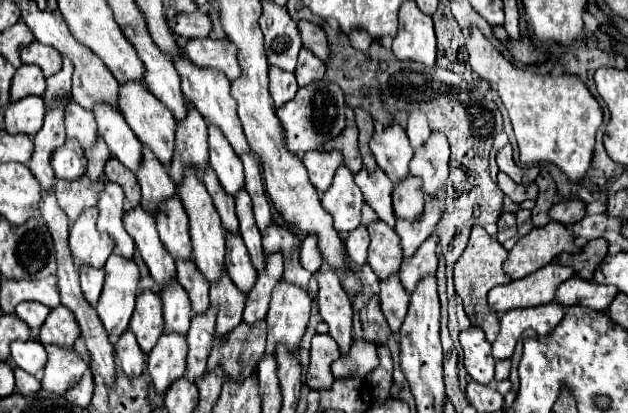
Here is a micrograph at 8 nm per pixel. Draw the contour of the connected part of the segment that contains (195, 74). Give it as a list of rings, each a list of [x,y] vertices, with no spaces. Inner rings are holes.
[[[181,51],[179,61],[175,61],[175,67],[177,67],[177,71],[179,71],[181,89],[183,89],[183,93],[185,93],[187,103],[191,103],[191,105],[207,119],[207,123],[217,125],[217,127],[221,129],[221,133],[223,133],[225,139],[231,143],[231,147],[233,147],[233,151],[235,151],[237,155],[243,155],[243,153],[253,155],[253,151],[249,149],[249,143],[247,143],[247,139],[245,139],[245,133],[243,133],[243,129],[241,129],[241,121],[239,121],[239,117],[237,117],[237,103],[235,103],[235,99],[233,99],[231,93],[229,93],[229,79],[227,79],[223,73],[217,73],[217,71],[211,71],[211,69],[199,69],[199,67],[195,67],[193,63],[187,61],[187,57],[183,55],[183,51]]]

